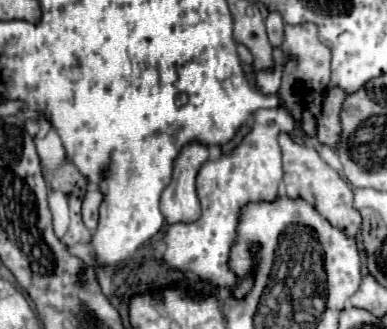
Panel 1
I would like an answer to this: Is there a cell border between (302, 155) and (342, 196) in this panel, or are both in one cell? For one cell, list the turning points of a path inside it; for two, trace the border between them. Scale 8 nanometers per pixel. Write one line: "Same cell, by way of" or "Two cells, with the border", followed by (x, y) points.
Same cell, by way of (319, 175), (347, 193)

